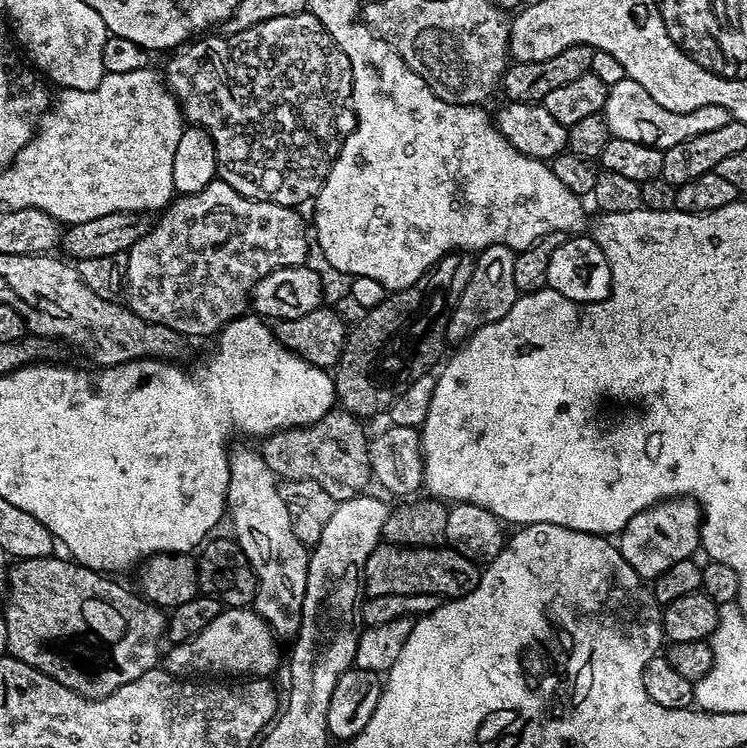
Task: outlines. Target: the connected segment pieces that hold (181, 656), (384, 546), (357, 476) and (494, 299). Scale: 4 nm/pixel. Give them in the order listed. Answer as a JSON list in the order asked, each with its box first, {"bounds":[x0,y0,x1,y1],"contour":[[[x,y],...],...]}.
[{"bounds":[162,607,281,678],"contour":[[[225,607],[194,638],[184,640],[180,644],[172,644],[163,657],[162,664],[174,676],[187,677],[188,672],[197,672],[197,677],[212,678],[215,672],[225,672],[228,678],[268,678],[276,667],[281,667],[280,648],[278,637],[269,626],[251,607]]]},{"bounds":[362,542,481,600],"contour":[[[380,542],[364,563],[362,588],[369,597],[426,594],[456,600],[478,586],[480,573],[481,569],[474,559],[456,552],[451,546],[418,548]]]},{"bounds":[262,410,372,501],"contour":[[[343,410],[327,412],[321,420],[313,424],[305,424],[303,428],[284,428],[280,432],[274,432],[270,436],[263,437],[262,455],[266,466],[281,481],[285,480],[313,480],[330,494],[330,498],[336,501],[353,500],[361,495],[364,488],[372,480],[372,467],[370,466],[370,454],[368,453],[369,433],[364,433],[364,428],[357,417]]]},{"bounds":[446,244,518,341],"contour":[[[501,244],[490,246],[475,257],[472,271],[467,273],[465,279],[468,281],[465,284],[463,281],[454,301],[452,315],[447,317],[446,336],[449,341],[467,340],[482,326],[486,326],[490,322],[498,322],[498,318],[502,318],[502,314],[506,314],[510,310],[510,306],[514,306],[514,302],[518,299],[514,282],[515,261],[516,253]]]}]

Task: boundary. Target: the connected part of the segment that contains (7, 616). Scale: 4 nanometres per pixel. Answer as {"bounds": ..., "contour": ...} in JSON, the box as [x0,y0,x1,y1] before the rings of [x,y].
{"bounds":[2,554,166,700],"contour":[[[53,554],[46,558],[16,560],[9,567],[8,605],[2,612],[8,639],[7,655],[42,670],[42,674],[54,677],[59,684],[88,700],[106,698],[126,686],[126,682],[134,682],[134,678],[142,678],[142,674],[157,667],[162,656],[160,639],[163,641],[166,636],[165,609],[157,608],[133,589],[132,593],[123,588],[116,581],[119,579],[111,575],[90,570],[71,558],[59,560],[58,557]]]}

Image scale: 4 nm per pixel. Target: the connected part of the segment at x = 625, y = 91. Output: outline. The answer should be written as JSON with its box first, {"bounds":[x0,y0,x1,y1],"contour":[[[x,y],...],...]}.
{"bounds":[602,78,730,150],"contour":[[[627,78],[609,87],[602,115],[612,136],[626,138],[626,142],[642,142],[661,150],[678,146],[678,142],[686,142],[686,138],[694,138],[706,130],[718,130],[718,126],[726,126],[730,118],[725,108],[671,112],[658,106],[658,102],[654,102],[654,98],[650,98],[650,94],[638,86],[638,82]]]}

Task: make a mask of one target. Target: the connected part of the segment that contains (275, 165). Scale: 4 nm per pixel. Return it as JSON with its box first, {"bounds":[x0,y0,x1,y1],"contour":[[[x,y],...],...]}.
{"bounds":[166,10,356,208],"contour":[[[305,10],[293,16],[270,18],[228,36],[205,35],[183,45],[168,64],[166,83],[180,104],[185,121],[205,128],[214,138],[216,174],[238,194],[296,208],[320,192],[346,138],[356,130],[352,109],[350,58],[338,50],[322,22]]]}

